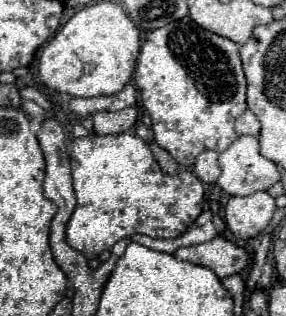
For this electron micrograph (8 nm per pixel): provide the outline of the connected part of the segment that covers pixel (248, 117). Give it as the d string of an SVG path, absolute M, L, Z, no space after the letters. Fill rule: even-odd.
M244 111L238 119L236 119L236 133L244 133L244 135L258 135L260 131L260 125L258 125L258 119L252 111Z

